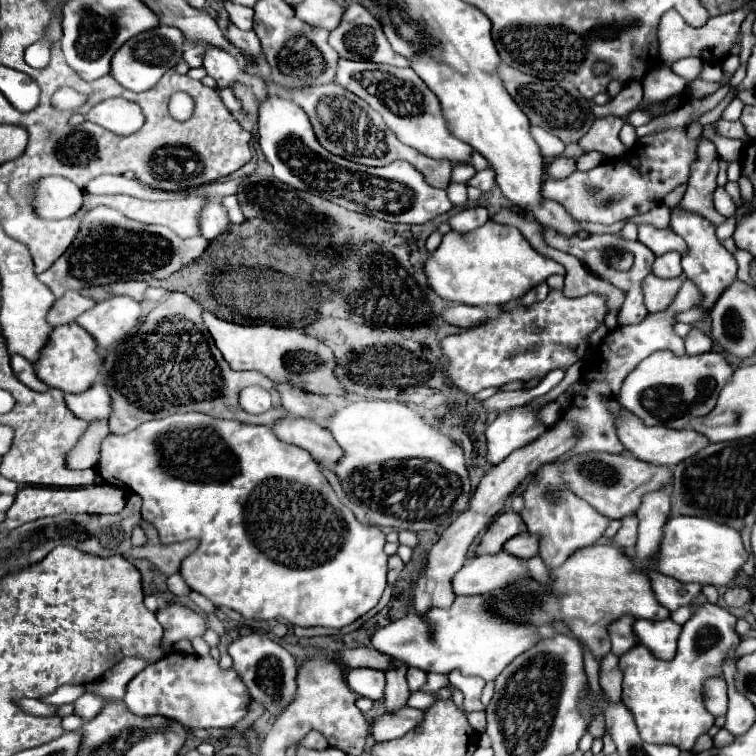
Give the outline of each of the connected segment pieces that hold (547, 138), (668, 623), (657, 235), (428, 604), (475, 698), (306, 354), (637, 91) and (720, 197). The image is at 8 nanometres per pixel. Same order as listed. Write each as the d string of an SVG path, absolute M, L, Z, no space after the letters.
M532 126L532 136L536 140L536 144L540 146L542 156L560 156L564 150L564 142L560 142L560 138L548 134L546 130L542 130L540 126Z
M672 618L652 622L652 620L636 620L632 626L638 644L646 646L656 658L668 660L676 654L676 640L680 636L680 624L672 622Z
M640 224L638 226L638 240L644 242L656 256L672 252L672 250L676 250L680 254L686 252L684 240L676 232L672 232L670 228L660 230L660 228L652 226L652 224Z
M560 422L554 430L544 432L540 438L536 438L534 442L514 450L504 462L496 464L492 468L492 472L488 472L482 482L476 488L476 494L470 500L470 508L460 514L442 534L442 538L432 546L432 550L428 552L428 566L426 572L418 578L416 586L414 586L414 610L418 614L422 614L424 610L430 610L432 606L452 606L454 602L454 592L452 592L452 576L464 566L466 562L466 552L468 546L472 544L472 540L476 538L476 534L486 528L486 524L502 510L502 506L506 504L506 500L510 498L510 494L518 488L518 484L534 474L540 466L556 460L558 456L562 456L566 450L572 448L574 442L574 430L572 426L568 426L568 422Z
M452 670L448 674L448 680L460 688L464 692L464 708L466 712L472 710L482 710L482 702L480 702L480 694L484 688L484 680L478 676L464 676L460 674L460 670Z
M204 312L204 324L208 326L218 350L232 366L232 370L258 370L280 384L292 384L306 392L322 396L346 396L348 392L334 376L336 358L334 352L324 346L314 336L308 336L296 328L278 328L272 324L258 326L240 326L216 318L210 312Z
M632 82L632 84L626 84L622 88L622 92L608 104L604 106L594 106L594 116L604 116L604 114L618 114L620 110L620 116L626 116L630 112L634 112L634 109L643 100L643 89L640 82Z
M718 186L714 190L714 206L722 216L732 216L736 212L736 206L734 206L730 194L724 190L724 186Z

